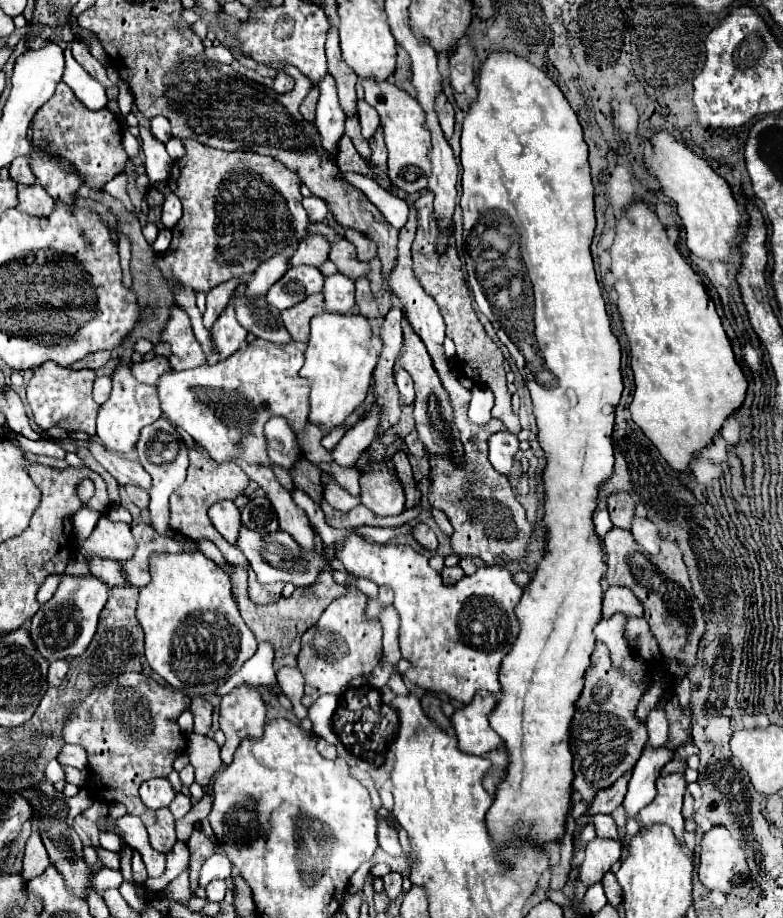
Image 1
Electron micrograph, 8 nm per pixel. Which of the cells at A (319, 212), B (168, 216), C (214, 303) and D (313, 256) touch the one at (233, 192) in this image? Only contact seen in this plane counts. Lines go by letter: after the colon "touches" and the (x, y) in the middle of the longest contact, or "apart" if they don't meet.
A: touches (306, 214)
B: touches (179, 200)
C: touches (228, 280)
D: touches (313, 233)

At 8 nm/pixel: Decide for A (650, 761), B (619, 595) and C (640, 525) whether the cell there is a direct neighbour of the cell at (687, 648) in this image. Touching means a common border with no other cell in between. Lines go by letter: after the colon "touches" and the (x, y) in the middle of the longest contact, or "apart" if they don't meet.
A: apart
B: touches (633, 594)
C: touches (642, 548)

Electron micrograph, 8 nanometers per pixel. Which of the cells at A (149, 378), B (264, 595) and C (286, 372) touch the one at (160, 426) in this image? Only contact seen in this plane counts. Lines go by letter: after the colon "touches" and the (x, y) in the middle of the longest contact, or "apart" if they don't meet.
A: apart
B: apart
C: touches (167, 418)

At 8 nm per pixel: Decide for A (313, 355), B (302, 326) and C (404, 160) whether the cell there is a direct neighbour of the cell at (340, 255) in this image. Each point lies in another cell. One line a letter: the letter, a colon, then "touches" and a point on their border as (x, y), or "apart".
A: touches (346, 275)
B: apart
C: apart

